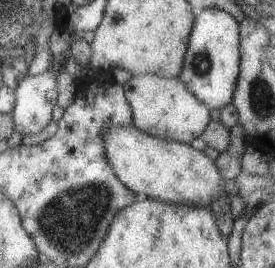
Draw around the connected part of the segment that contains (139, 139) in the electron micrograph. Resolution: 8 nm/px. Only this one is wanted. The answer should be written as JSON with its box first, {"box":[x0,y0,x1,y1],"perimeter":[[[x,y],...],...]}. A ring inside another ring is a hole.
{"box":[104,126,226,206],"perimeter":[[[110,126],[104,130],[104,156],[108,164],[112,166],[117,178],[136,196],[142,196],[160,200],[163,202],[176,202],[176,204],[188,204],[188,206],[210,206],[214,200],[220,200],[226,196],[225,181],[214,161],[206,154],[194,150],[191,144],[178,142],[178,140],[162,140],[151,136],[148,132],[132,126]]]}

